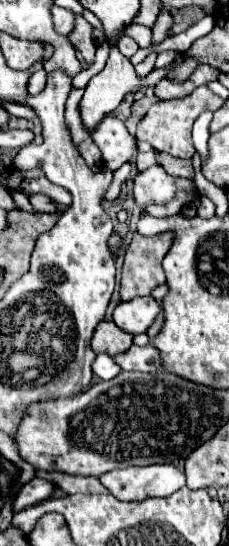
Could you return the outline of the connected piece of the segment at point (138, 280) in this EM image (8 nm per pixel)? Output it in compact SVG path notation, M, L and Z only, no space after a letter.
M171 231L153 237L143 237L139 233L133 235L125 251L121 273L121 301L129 301L137 295L149 295L153 287L165 283L161 261L167 255L173 239L175 235L171 235Z

